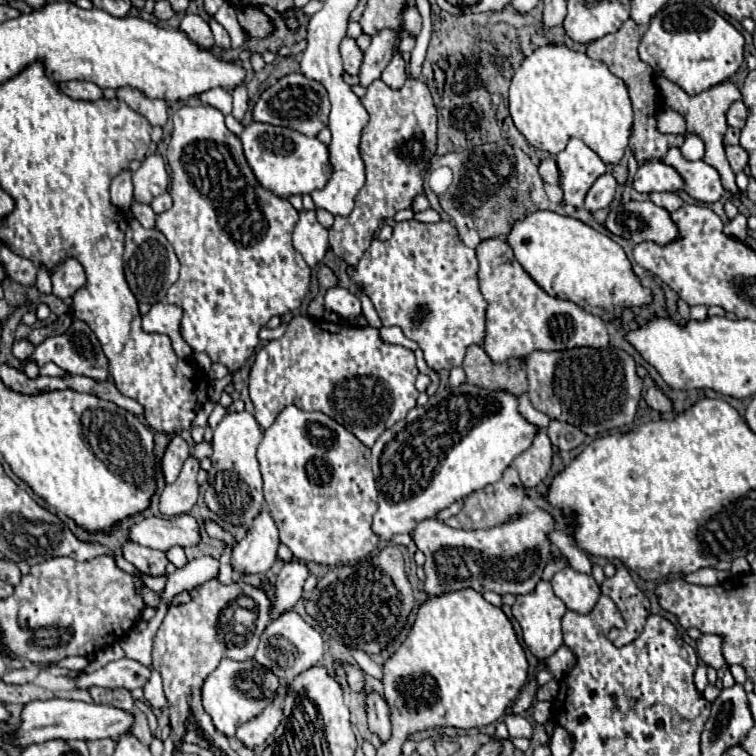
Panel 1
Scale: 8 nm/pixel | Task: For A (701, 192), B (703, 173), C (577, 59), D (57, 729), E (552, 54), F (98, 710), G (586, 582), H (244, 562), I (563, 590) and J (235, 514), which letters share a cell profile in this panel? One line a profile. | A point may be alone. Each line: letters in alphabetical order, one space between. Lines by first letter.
A B
C E
D F
G I
H
J

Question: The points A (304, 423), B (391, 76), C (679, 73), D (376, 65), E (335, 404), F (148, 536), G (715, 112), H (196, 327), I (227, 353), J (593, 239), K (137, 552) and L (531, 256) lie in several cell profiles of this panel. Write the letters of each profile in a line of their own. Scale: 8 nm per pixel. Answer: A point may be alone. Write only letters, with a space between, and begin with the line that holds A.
A
B
C
D
E
F
G
H I
J L
K

